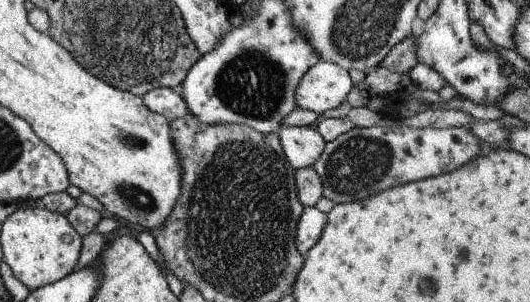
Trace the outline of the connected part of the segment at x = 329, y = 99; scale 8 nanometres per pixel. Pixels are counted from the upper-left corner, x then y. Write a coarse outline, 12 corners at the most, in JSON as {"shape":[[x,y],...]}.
{"shape":[[317,61],[300,77],[294,103],[318,115],[352,89],[348,70]]}

